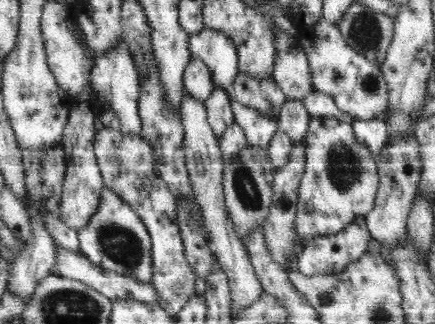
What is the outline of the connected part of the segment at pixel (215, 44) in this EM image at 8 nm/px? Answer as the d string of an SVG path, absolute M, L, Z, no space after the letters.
M206 29L191 34L189 56L199 58L205 64L215 88L230 90L239 66L234 43L226 35Z

